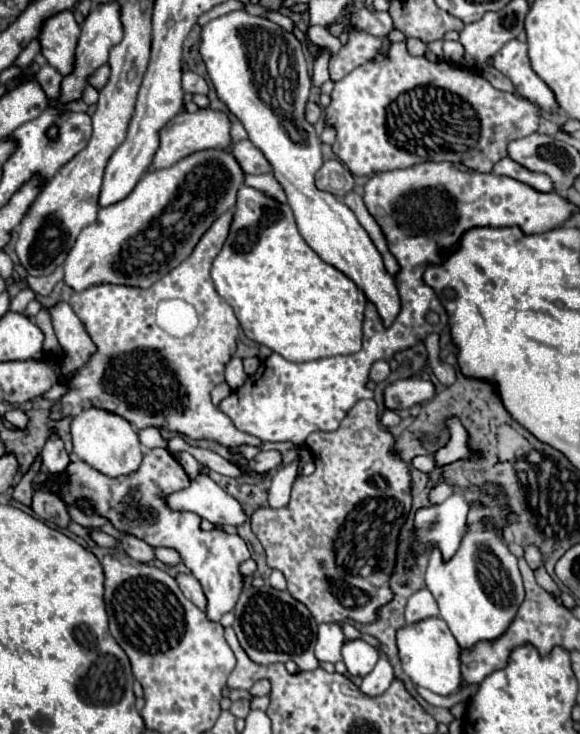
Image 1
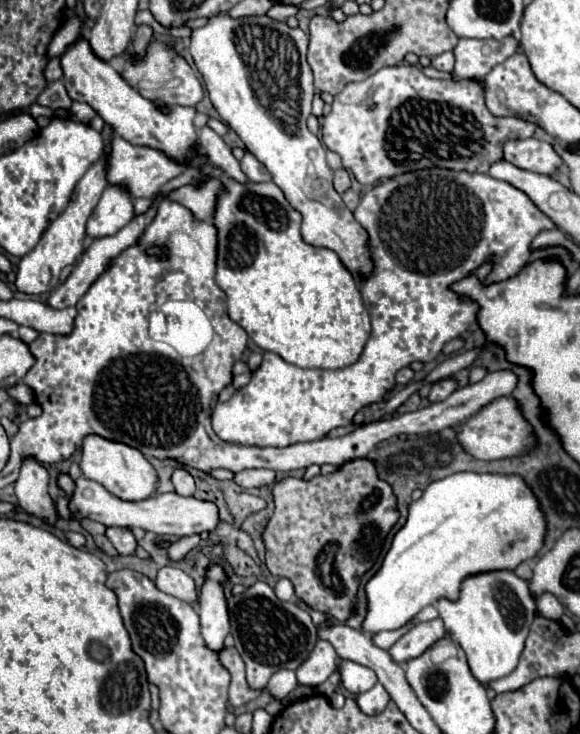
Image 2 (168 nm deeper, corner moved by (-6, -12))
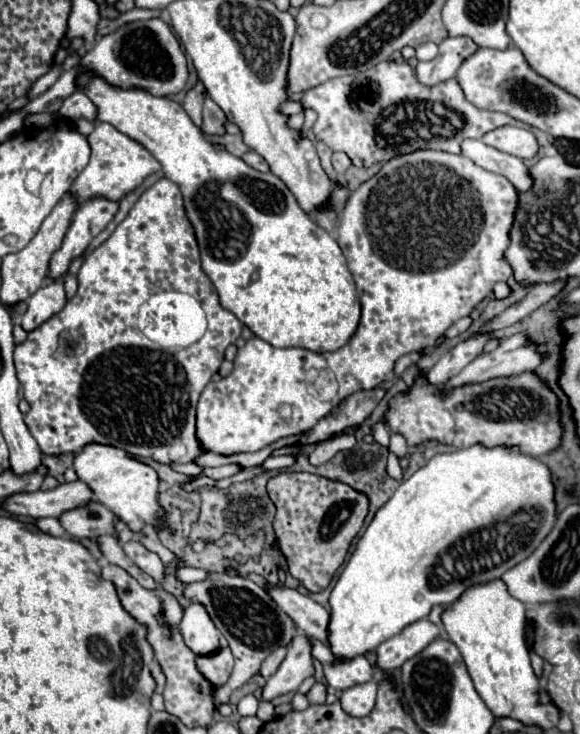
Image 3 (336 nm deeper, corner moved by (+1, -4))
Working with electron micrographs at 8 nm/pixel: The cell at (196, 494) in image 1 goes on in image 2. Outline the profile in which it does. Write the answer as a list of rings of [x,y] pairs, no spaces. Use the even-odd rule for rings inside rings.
[[[84,476],[76,480],[76,490],[70,500],[70,510],[76,520],[86,516],[106,526],[138,526],[142,530],[150,530],[154,534],[166,534],[174,538],[182,538],[194,532],[196,534],[210,532],[210,530],[216,530],[220,524],[218,506],[210,500],[198,500],[194,496],[184,498],[184,496],[178,496],[176,492],[170,492],[170,494],[154,494],[138,502],[128,502],[128,500],[120,500],[112,496],[104,486]]]

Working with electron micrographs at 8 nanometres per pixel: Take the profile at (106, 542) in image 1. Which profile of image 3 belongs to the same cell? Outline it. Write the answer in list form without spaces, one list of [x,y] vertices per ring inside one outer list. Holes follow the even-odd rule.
[[[39,518],[39,520],[35,520],[35,526],[41,532],[51,534],[51,536],[67,536],[67,532],[61,528],[61,524],[59,524],[57,518]]]

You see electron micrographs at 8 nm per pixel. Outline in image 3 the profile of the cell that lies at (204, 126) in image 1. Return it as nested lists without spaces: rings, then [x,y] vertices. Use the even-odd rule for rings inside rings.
[[[99,122],[95,130],[87,136],[87,144],[91,146],[91,158],[85,170],[79,174],[79,178],[73,182],[69,194],[75,198],[75,202],[83,204],[89,198],[107,198],[107,200],[121,200],[125,194],[135,190],[143,180],[157,172],[161,164],[135,140],[131,140],[127,134],[119,132],[115,126],[107,122]]]

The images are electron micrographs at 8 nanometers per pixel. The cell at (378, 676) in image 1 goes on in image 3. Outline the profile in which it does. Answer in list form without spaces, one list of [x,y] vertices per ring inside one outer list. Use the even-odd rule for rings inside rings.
[[[367,682],[367,684],[359,684],[359,686],[343,690],[339,694],[339,704],[349,716],[361,718],[373,710],[375,696],[377,696],[377,684]]]

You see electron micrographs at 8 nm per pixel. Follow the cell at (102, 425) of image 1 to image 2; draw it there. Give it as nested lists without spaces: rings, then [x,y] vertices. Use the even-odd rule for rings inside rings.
[[[90,434],[84,438],[80,468],[86,478],[100,482],[108,492],[122,500],[144,500],[156,490],[156,470],[140,450],[122,442],[106,440],[98,434]]]

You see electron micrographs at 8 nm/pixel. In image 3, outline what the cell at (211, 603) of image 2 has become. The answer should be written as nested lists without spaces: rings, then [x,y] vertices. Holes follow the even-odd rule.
[[[191,604],[183,612],[179,632],[195,656],[209,656],[219,650],[219,632],[201,604]]]

